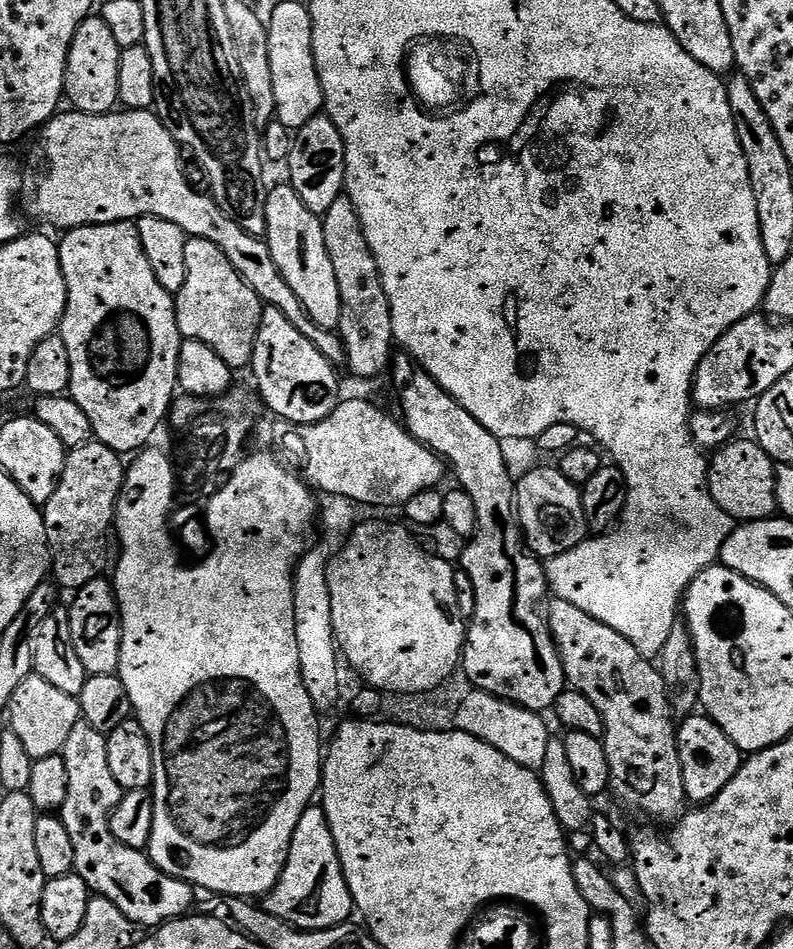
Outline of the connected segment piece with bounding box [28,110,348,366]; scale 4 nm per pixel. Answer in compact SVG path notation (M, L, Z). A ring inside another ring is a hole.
M113 110L111 112L78 112L61 111L52 117L43 128L39 129L40 152L44 155L44 173L36 180L36 189L28 196L28 212L36 220L49 224L59 230L85 228L91 224L122 224L135 222L142 216L166 218L166 222L174 222L174 226L182 226L184 233L190 238L214 242L218 250L226 254L230 266L238 270L238 274L258 294L258 298L267 307L282 310L314 346L322 353L326 362L337 366L348 363L348 355L344 349L344 341L339 331L323 328L310 318L306 306L302 306L302 298L290 290L290 282L282 278L278 270L278 262L274 262L274 254L270 254L267 243L259 236L251 236L232 217L227 216L218 201L211 195L204 196L185 176L185 161L180 161L182 149L176 143L170 130L160 121L160 117L152 110Z

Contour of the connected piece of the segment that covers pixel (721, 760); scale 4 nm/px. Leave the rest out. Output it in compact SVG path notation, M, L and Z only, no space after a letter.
M707 714L685 716L676 729L678 754L682 762L685 797L693 805L703 806L714 799L721 790L738 774L742 763L740 747L731 740Z

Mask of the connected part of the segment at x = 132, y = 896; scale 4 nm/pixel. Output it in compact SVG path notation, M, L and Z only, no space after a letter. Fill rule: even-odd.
M84 719L70 730L70 738L66 738L62 753L68 771L68 793L58 815L70 834L70 843L74 845L75 875L86 882L89 893L114 902L133 925L145 924L148 930L152 930L189 915L194 908L194 889L185 880L158 870L147 851L131 848L114 838L112 812L120 804L125 791L114 782L114 774L110 774L107 745L107 735L94 730L94 726Z

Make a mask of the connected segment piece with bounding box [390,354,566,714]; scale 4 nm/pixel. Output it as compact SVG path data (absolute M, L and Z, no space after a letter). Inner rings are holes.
M407 354L397 355L390 365L391 376L392 384L396 387L397 394L400 395L400 406L404 410L405 418L403 421L406 423L409 435L420 444L427 445L443 460L450 469L451 475L452 472L456 475L455 483L463 488L466 494L470 494L470 499L478 510L476 533L465 543L462 559L462 566L468 571L469 578L472 579L472 592L476 595L474 610L472 616L470 612L470 623L466 628L462 671L471 682L473 689L488 692L499 700L509 700L511 704L529 708L532 712L547 713L547 708L549 711L566 690L564 667L552 636L540 634L540 636L530 638L530 640L518 638L520 632L516 632L516 628L520 624L518 624L518 620L512 618L512 614L520 614L523 605L519 594L516 593L518 566L516 564L500 564L500 562L514 562L516 560L508 552L504 558L502 534L500 534L500 526L498 526L500 514L508 514L510 506L516 502L516 480L508 473L508 460L504 457L505 445L500 437L490 434L490 430L486 430L486 426L482 426L474 417L467 414L456 416L456 412L458 413L456 399L446 390L442 390L442 386L438 386L438 382L434 382L432 375L425 368L420 367L411 356ZM486 606L498 606L498 612L490 612L490 610L486 610ZM490 616L494 620L498 620L498 624L490 624Z

